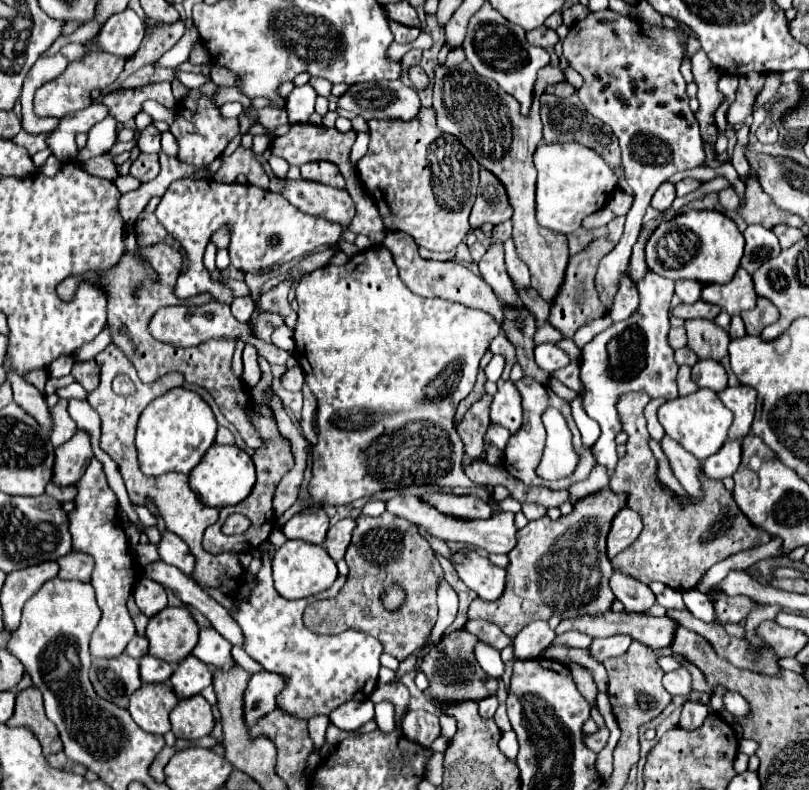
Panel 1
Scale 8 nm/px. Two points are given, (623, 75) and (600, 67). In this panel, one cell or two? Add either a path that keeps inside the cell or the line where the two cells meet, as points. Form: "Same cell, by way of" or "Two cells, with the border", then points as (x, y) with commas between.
Same cell, by way of (611, 68)

